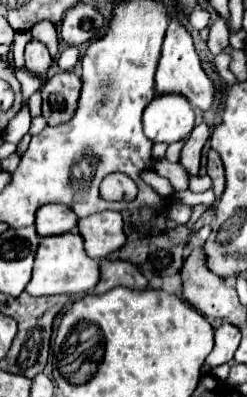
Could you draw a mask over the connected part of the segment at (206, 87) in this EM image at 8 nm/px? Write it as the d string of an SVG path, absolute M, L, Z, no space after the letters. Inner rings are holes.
M170 17L170 27L166 31L164 37L164 45L162 45L162 57L156 69L156 93L180 93L184 95L194 107L208 111L212 109L212 101L214 101L214 83L212 79L204 73L200 59L194 51L194 43L190 37L190 31L176 19Z

